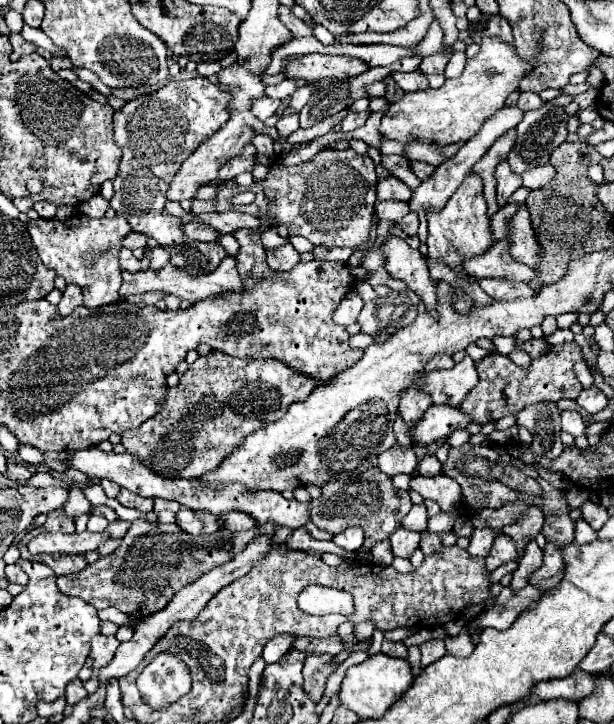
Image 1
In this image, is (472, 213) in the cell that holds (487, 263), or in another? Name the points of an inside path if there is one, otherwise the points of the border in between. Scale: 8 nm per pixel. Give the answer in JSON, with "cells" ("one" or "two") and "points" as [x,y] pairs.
{"cells":"two","points":[[474,278],[465,271],[465,261],[467,259],[472,259],[473,257],[485,254],[495,244],[495,242]]}

